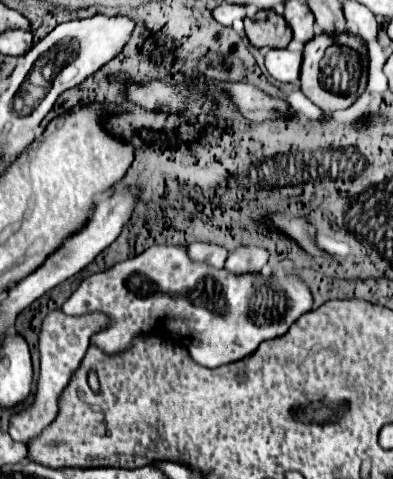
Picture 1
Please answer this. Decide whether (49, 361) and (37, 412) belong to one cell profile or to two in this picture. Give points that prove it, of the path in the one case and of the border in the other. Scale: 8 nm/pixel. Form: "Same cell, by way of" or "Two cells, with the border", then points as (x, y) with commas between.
Same cell, by way of (45, 387)

